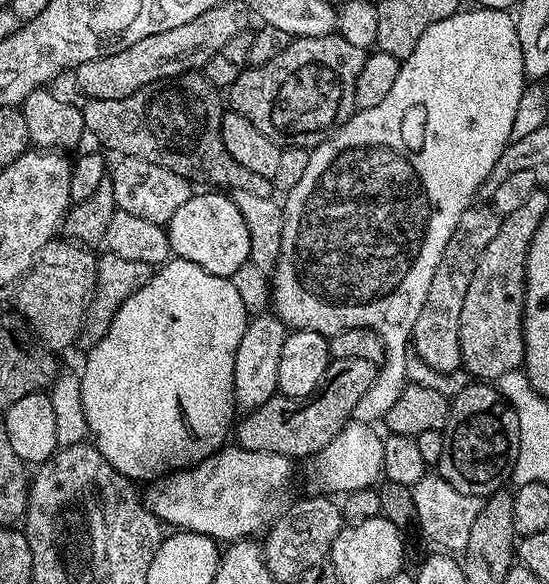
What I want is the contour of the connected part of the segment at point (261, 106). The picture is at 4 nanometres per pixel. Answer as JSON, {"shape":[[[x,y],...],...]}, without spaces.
{"shape":[[[337,32],[326,36],[306,36],[305,38],[292,38],[288,46],[274,60],[270,60],[261,66],[249,66],[234,80],[230,87],[232,94],[231,109],[237,114],[246,116],[252,122],[255,118],[266,118],[270,96],[276,94],[280,82],[296,70],[300,64],[308,64],[308,68],[318,68],[318,94],[320,98],[328,94],[328,98],[334,98],[336,104],[336,120],[344,123],[356,113],[356,101],[354,100],[354,84],[358,84],[358,72],[362,72],[362,64],[366,64],[368,54],[357,45],[350,44],[349,40]]]}

